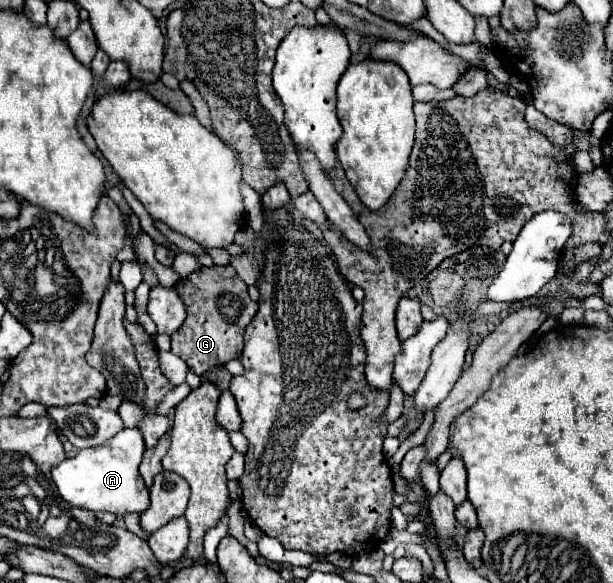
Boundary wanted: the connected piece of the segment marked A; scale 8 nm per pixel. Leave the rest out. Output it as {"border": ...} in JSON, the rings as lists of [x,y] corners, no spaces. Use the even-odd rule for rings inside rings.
{"border":[[[123,428],[119,434],[109,438],[109,442],[93,448],[83,448],[75,456],[65,458],[53,466],[51,474],[57,490],[65,502],[83,510],[105,510],[117,516],[127,512],[143,512],[149,506],[149,492],[139,476],[139,464],[145,452],[143,434],[139,428]]]}

